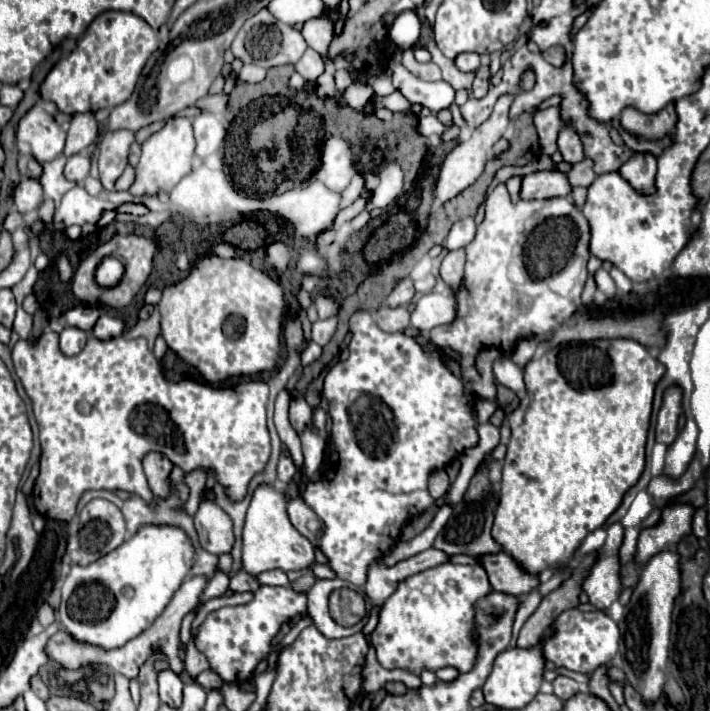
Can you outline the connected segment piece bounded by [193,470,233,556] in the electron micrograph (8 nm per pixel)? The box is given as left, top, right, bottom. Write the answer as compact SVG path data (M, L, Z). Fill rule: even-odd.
M209 470L206 474L205 492L201 496L199 510L193 522L195 522L195 530L197 530L201 548L219 556L219 554L227 554L233 546L233 532L231 532L233 524L231 524L231 518L213 500L205 500L205 496L216 483L213 470Z

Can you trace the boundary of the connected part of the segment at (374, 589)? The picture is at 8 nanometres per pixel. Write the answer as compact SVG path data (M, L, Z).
M429 548L409 560L395 564L393 568L383 566L383 562L375 562L369 570L367 584L365 584L367 596L373 602L373 606L383 608L385 600L397 590L401 580L407 580L413 574L419 574L427 568L433 568L445 562L451 562L451 556L447 552L441 552L439 548Z

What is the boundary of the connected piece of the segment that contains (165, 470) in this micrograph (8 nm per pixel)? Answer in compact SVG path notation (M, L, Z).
M151 452L143 460L143 468L145 468L149 488L153 490L153 494L157 498L167 500L171 494L171 478L169 476L171 476L173 464L165 456L161 456L159 452Z

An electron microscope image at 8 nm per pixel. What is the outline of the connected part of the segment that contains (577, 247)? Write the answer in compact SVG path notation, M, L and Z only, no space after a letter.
M499 184L485 200L485 220L477 226L473 242L465 248L467 264L463 286L457 292L457 318L449 326L431 330L431 340L449 346L461 354L465 390L477 392L481 398L495 398L495 378L491 362L497 356L511 356L517 340L545 338L561 326L583 302L581 292L587 282L589 260L589 224L579 208L567 198L519 200L511 204L505 184Z

